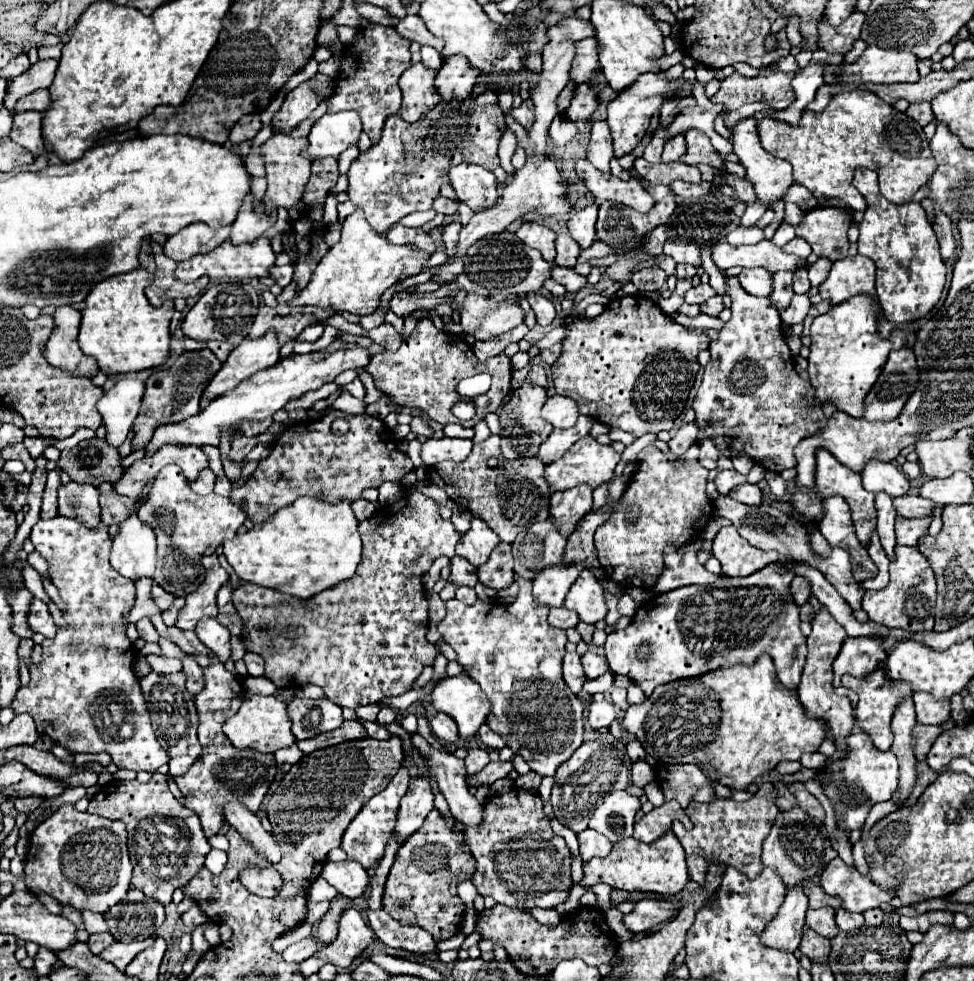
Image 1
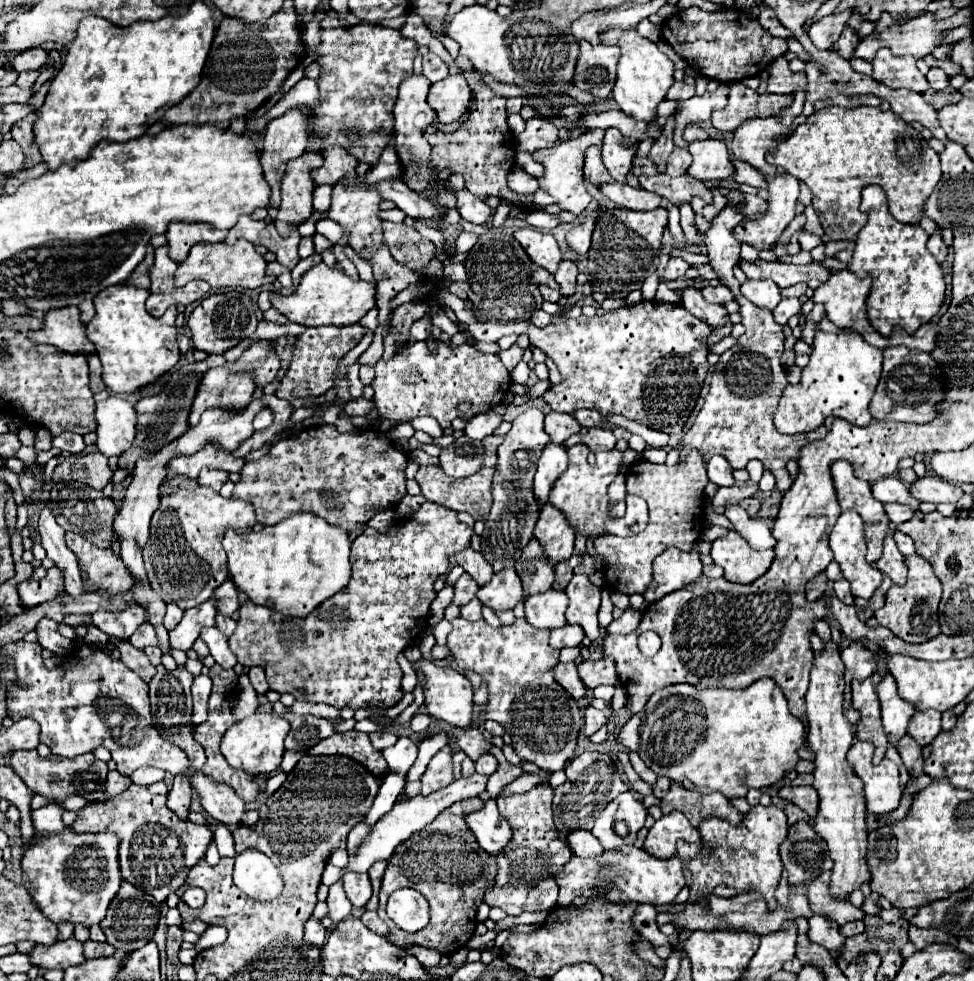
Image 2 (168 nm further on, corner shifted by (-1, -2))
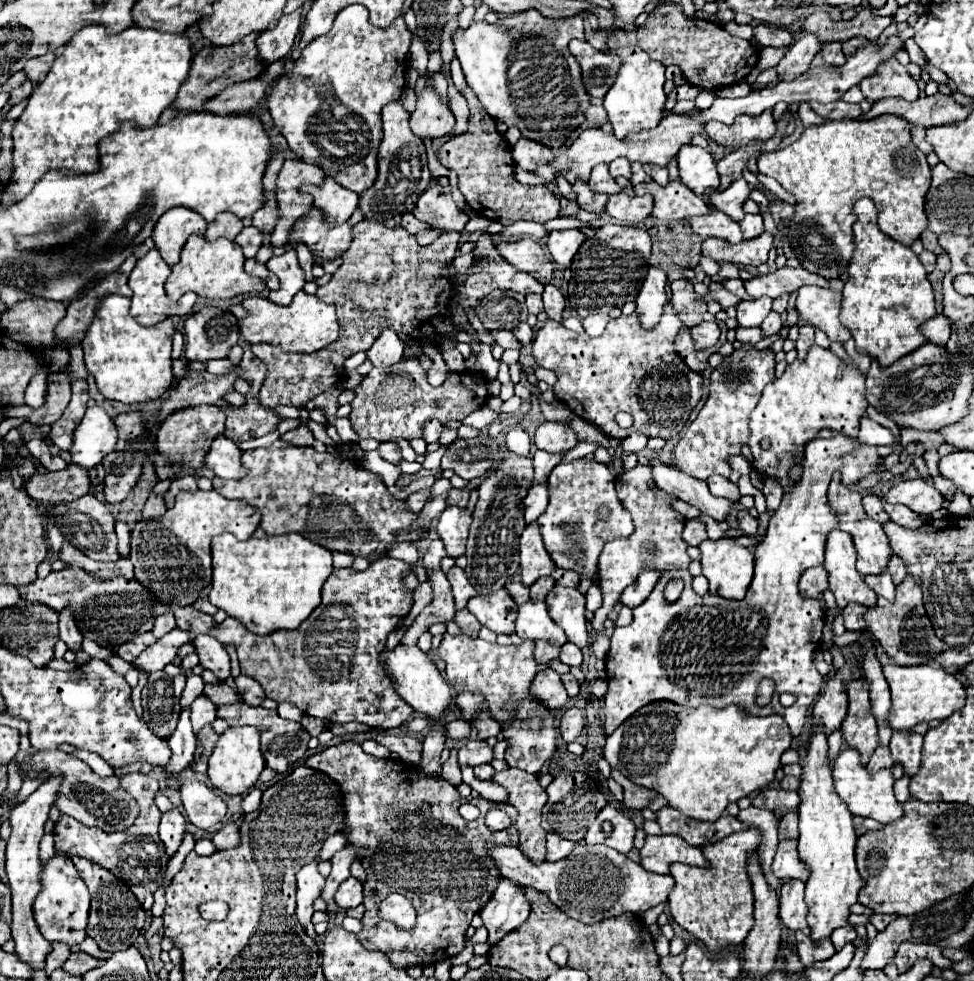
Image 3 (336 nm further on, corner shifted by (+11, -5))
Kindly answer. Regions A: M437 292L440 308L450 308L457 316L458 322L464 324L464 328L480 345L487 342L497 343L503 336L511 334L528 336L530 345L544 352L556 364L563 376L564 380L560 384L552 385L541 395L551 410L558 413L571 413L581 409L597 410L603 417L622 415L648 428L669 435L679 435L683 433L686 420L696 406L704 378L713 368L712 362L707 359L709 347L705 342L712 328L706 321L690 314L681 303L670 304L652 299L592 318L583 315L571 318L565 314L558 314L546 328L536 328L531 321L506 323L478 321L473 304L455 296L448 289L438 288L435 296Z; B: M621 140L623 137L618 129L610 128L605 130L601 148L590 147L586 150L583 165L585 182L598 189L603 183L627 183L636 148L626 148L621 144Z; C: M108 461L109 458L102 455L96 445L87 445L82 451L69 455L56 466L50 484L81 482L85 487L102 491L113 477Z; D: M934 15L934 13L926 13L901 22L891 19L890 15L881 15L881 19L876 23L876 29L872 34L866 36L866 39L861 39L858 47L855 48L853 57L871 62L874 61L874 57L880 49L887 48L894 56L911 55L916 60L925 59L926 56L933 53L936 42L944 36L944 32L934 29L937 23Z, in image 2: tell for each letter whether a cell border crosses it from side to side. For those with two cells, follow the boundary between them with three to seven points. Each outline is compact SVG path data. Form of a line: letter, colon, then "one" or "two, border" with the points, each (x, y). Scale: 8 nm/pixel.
A: one
B: two, border (600, 148), (601, 162), (614, 180)
C: one
D: one

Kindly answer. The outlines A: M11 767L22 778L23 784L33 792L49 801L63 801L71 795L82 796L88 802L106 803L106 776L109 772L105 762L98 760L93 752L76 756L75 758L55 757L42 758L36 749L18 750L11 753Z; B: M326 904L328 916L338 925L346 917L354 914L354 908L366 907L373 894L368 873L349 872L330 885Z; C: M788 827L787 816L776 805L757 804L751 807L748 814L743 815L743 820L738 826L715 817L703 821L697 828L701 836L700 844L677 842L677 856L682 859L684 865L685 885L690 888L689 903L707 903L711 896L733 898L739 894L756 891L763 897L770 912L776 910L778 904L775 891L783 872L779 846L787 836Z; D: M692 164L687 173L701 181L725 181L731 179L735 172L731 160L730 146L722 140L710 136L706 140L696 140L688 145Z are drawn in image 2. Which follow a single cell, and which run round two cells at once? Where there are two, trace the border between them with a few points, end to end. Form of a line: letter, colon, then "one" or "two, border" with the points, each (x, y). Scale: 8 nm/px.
A: one
B: two, border (341, 879), (347, 899), (353, 908)
C: one
D: one

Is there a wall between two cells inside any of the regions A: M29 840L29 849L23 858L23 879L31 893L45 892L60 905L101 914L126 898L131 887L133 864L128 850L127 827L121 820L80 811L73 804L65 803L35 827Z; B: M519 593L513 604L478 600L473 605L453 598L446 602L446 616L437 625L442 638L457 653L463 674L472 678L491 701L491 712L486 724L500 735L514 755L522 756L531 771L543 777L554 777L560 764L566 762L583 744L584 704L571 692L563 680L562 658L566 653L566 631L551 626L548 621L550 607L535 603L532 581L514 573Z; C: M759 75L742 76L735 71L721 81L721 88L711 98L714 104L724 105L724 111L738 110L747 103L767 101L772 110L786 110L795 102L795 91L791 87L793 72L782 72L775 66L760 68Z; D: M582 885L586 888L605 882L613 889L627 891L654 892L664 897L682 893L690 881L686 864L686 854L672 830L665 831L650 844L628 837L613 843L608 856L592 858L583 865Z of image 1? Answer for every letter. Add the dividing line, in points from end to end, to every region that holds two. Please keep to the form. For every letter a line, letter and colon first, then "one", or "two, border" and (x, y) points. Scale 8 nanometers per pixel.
A: one
B: one
C: one
D: one

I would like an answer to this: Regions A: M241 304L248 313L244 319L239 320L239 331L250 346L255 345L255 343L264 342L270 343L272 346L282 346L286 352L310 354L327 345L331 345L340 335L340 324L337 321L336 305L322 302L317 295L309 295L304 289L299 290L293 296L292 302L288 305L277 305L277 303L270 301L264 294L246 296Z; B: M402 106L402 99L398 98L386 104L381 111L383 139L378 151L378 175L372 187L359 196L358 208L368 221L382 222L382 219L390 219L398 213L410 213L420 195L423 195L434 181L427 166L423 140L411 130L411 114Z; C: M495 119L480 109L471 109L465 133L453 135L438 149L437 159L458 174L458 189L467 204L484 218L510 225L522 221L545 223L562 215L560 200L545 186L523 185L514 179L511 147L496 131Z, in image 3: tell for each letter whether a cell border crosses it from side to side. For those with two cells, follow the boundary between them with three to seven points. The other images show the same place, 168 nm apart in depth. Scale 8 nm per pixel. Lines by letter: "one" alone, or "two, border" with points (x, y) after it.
A: one
B: one
C: one

